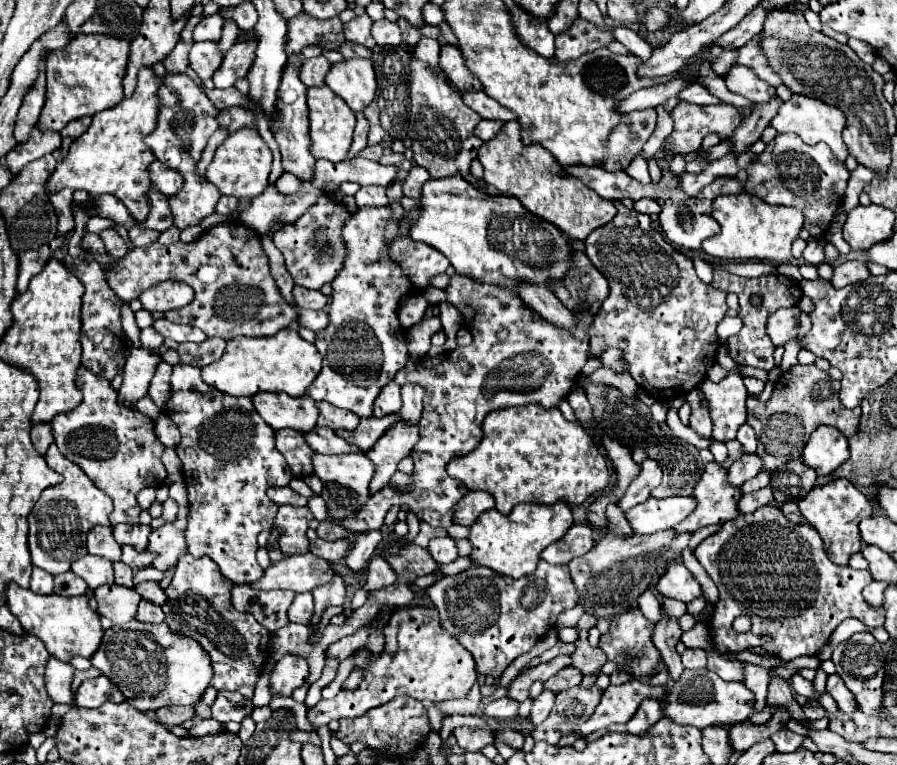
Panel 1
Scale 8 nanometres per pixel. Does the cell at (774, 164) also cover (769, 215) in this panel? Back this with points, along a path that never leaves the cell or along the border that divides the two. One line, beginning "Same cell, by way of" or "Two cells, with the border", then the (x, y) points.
Two cells, with the border (745, 191), (747, 194), (759, 198), (759, 200), (770, 205), (790, 206), (794, 209), (799, 209), (804, 216), (804, 227)

